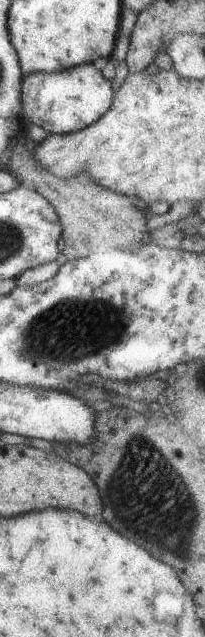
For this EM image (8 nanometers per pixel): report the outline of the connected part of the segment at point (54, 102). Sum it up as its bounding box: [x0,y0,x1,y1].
[22,63,115,134]

